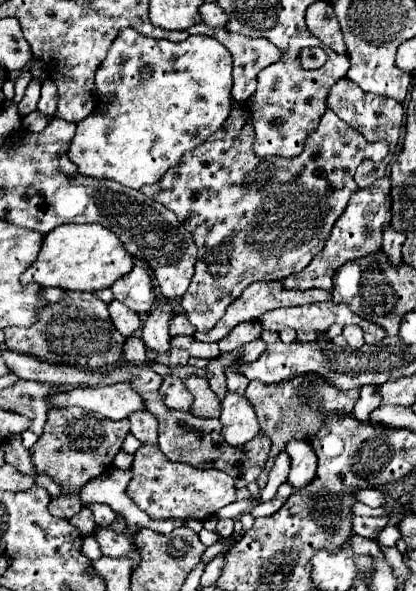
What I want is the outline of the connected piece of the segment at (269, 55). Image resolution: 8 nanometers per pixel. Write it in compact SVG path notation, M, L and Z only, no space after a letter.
M204 22L188 28L188 34L206 34L224 44L234 58L232 98L242 104L256 92L258 72L280 58L280 50L266 38L248 38L232 34L226 28L212 28Z

